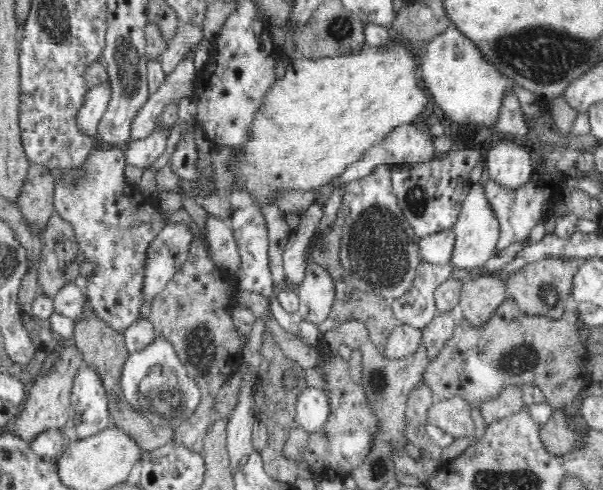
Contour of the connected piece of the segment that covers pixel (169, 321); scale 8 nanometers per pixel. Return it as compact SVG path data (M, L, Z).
M192 239L186 261L150 306L148 320L153 325L157 339L165 340L173 348L190 377L201 388L198 410L176 429L175 438L178 443L185 443L195 451L203 450L202 441L206 437L207 426L218 420L213 411L218 390L236 372L243 359L242 337L232 317L233 308L239 304L239 289L238 278L216 263L213 254L208 253L198 239Z

